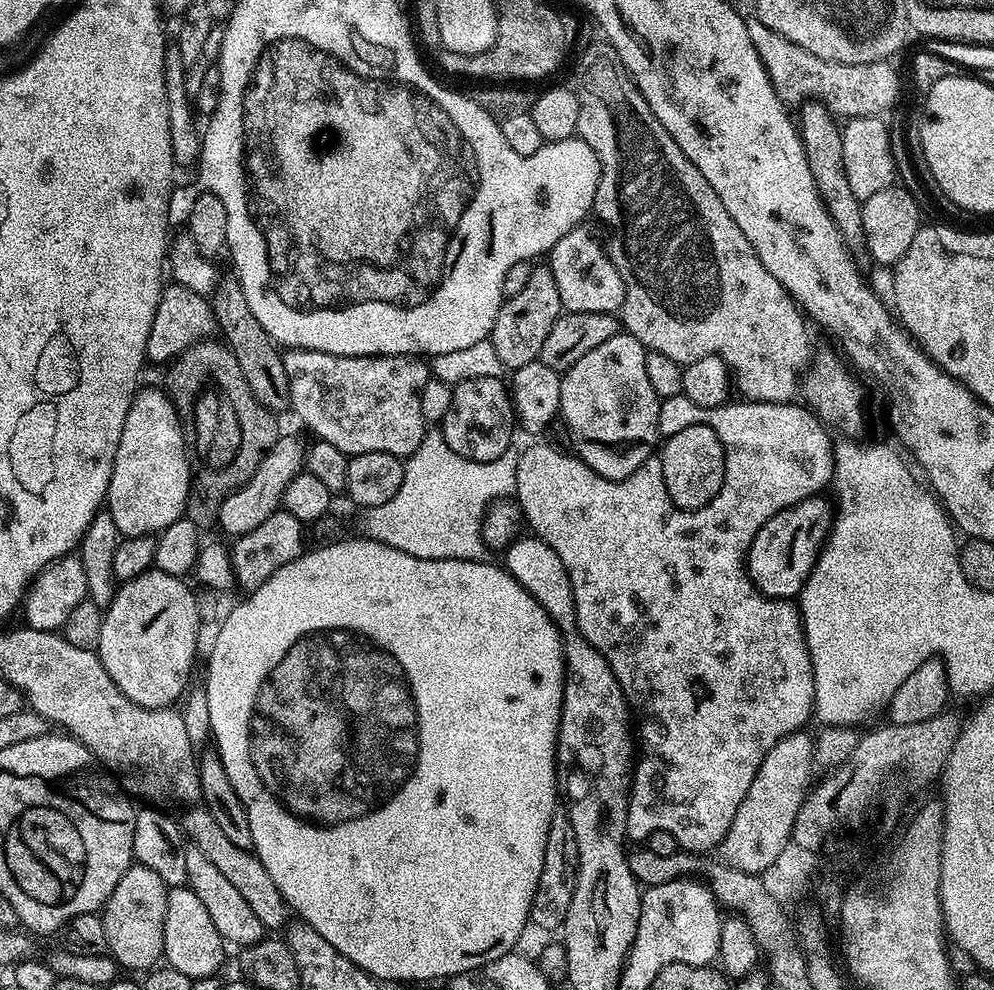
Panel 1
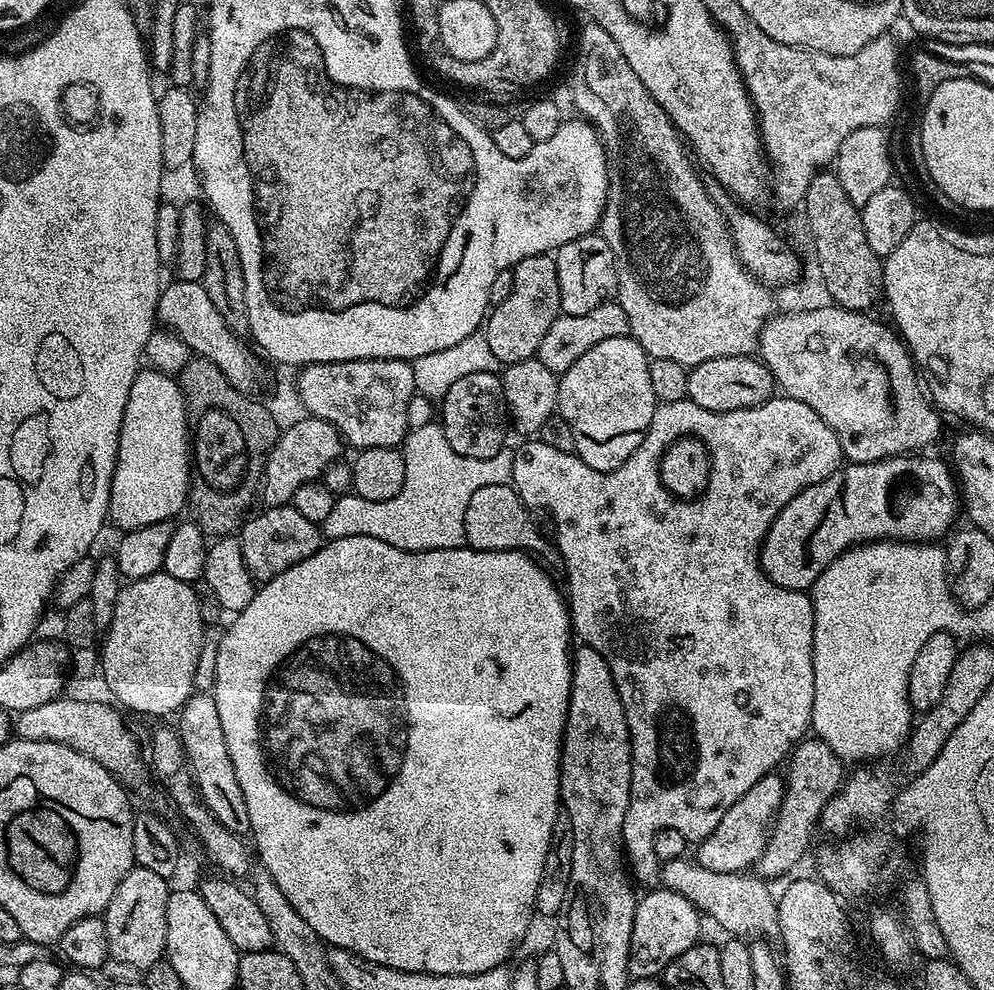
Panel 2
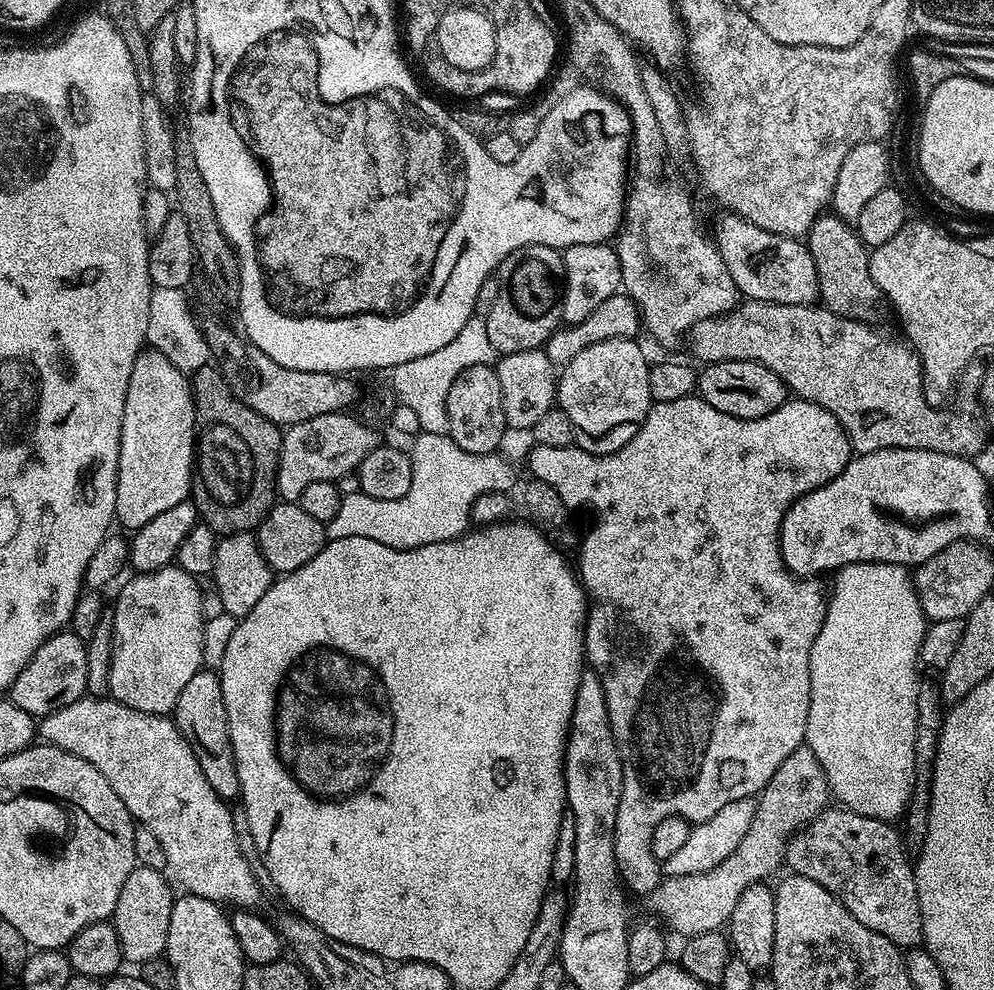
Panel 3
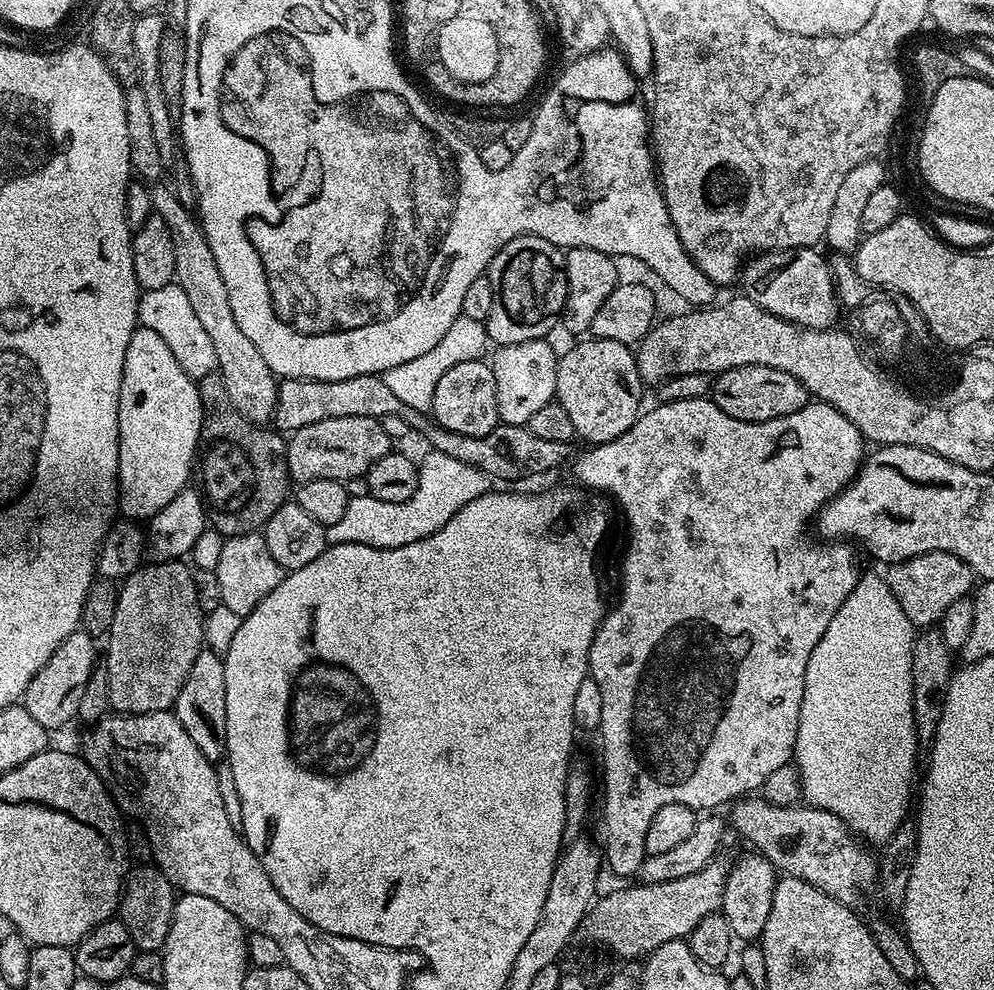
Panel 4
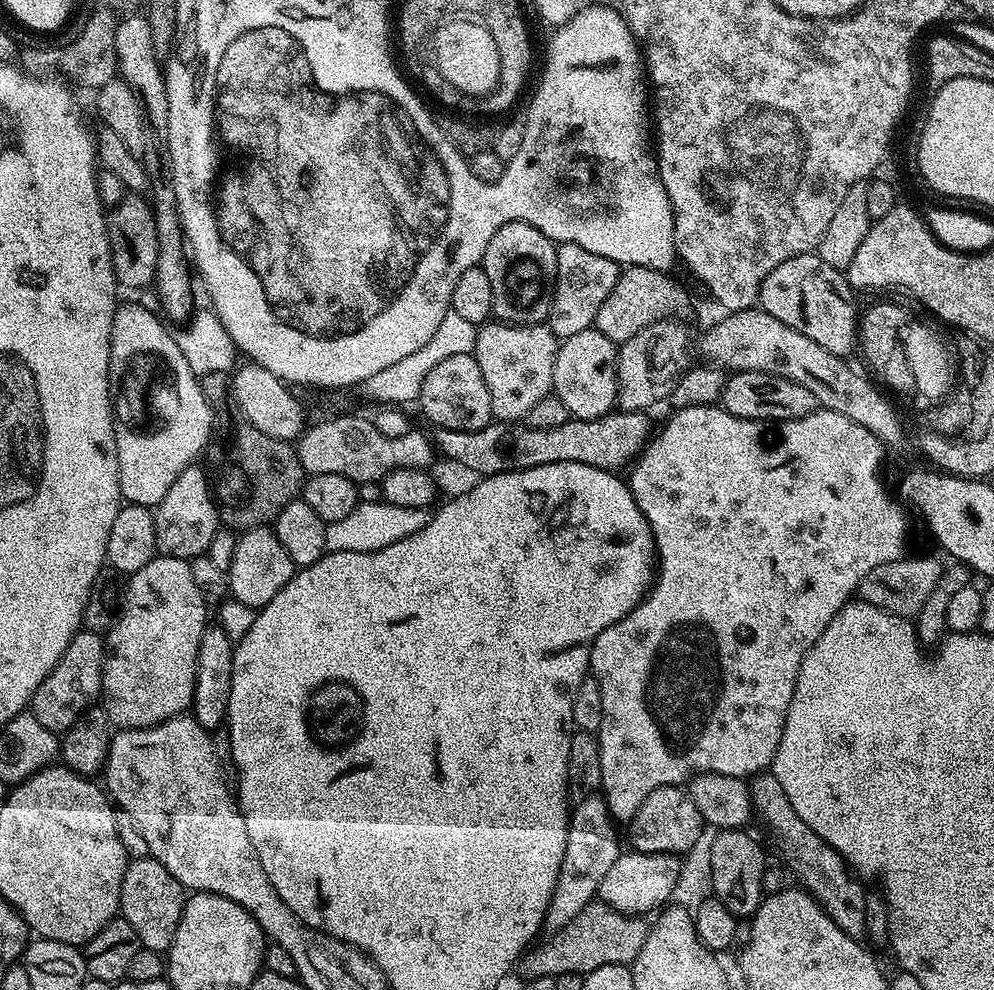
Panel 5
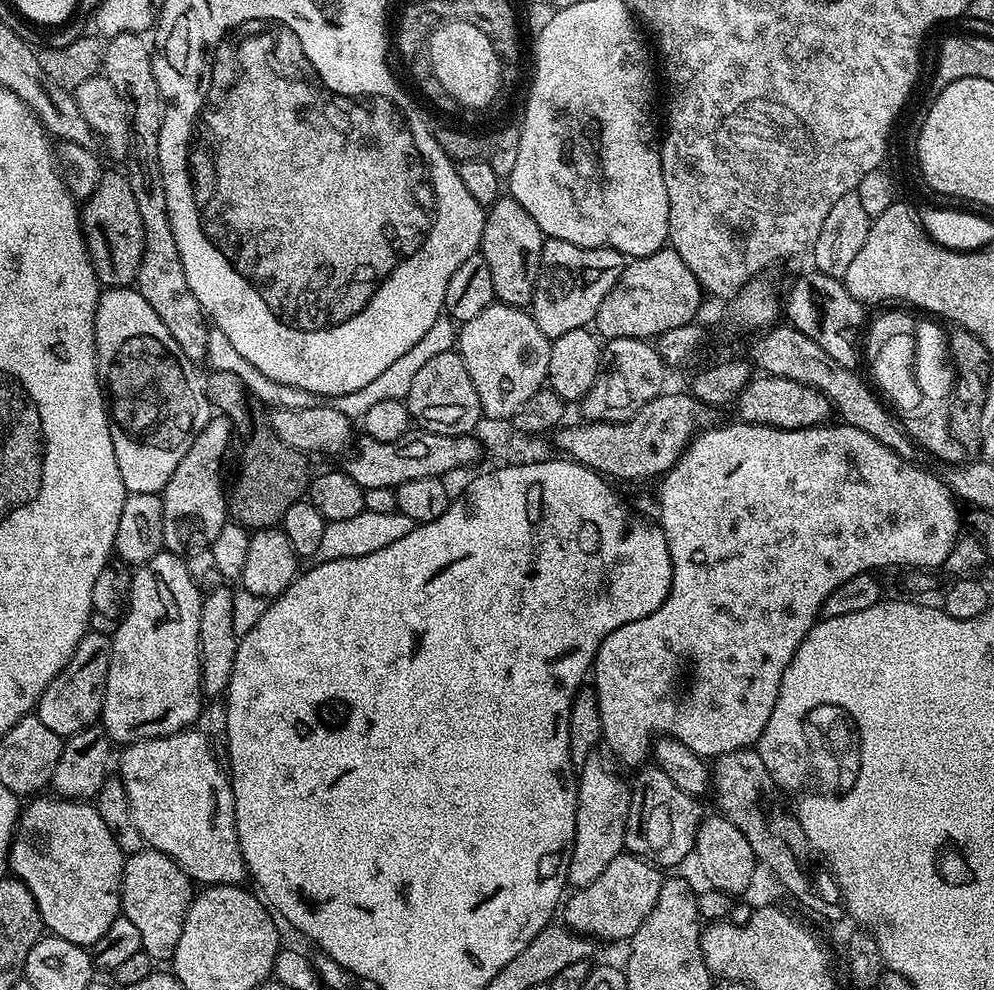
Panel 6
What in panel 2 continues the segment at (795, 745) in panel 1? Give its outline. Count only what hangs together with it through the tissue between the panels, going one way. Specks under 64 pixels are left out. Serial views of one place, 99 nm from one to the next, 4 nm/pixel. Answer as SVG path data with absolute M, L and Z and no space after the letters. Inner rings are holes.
M769 774L754 782L754 786L750 786L750 790L746 790L746 794L742 794L726 814L722 814L722 822L718 822L716 829L705 840L699 841L697 848L700 849L694 853L696 863L718 874L751 869L768 845L768 834L783 797L784 782L779 775Z

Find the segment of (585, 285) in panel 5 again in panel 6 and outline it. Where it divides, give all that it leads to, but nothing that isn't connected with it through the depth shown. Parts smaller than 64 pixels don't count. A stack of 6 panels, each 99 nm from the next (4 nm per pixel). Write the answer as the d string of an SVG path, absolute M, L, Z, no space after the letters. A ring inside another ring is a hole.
M545 239L540 276L532 295L530 311L538 330L549 338L588 328L612 287L624 272L626 257L613 248L583 248L565 240Z

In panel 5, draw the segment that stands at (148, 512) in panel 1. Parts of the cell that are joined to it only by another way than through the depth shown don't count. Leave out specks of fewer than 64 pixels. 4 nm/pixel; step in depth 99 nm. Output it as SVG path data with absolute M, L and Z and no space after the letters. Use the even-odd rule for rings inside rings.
M133 302L133 304L121 303L117 307L116 313L114 314L114 326L112 327L110 370L108 371L112 403L114 405L114 420L119 425L116 429L116 453L118 454L118 466L120 467L120 495L127 503L140 504L145 510L155 509L156 505L162 502L162 498L166 498L166 490L170 490L170 486L174 486L174 482L178 482L178 474L182 474L182 470L193 467L199 461L196 459L199 458L200 451L204 447L205 451L213 439L213 437L211 438L212 428L214 432L214 409L208 397L200 389L200 381L194 374L194 370L190 370L190 365L187 364L182 350L178 350L178 342L176 341L175 335L171 331L168 333L167 326L169 327L169 325L163 319L160 321L155 316L156 314L153 309L145 308L139 302Z

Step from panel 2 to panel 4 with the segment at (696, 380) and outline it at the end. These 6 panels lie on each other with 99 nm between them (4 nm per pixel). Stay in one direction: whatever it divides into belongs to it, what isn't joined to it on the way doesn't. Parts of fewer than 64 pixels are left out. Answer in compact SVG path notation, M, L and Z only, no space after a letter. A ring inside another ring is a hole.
M751 364L719 373L711 381L710 399L718 406L718 410L730 414L730 418L766 422L782 418L786 414L794 414L794 410L802 410L810 402L810 394L806 386L802 386L798 378L786 374L786 370Z

